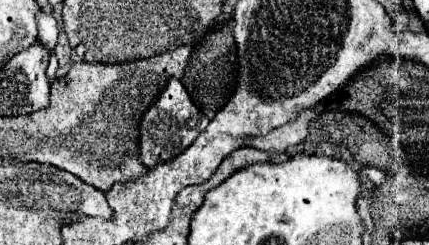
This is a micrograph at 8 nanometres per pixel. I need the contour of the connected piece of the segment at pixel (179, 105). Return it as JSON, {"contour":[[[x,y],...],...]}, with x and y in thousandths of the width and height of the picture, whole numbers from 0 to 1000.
{"contour":[[[396,322],[392,355],[373,388],[373,404],[359,420],[359,437],[345,445],[326,502],[326,543],[331,543],[331,584],[326,584],[326,633],[340,682],[364,682],[373,665],[387,665],[420,624],[429,624],[452,567],[480,527],[485,478],[443,412],[429,347],[415,322]]]}

